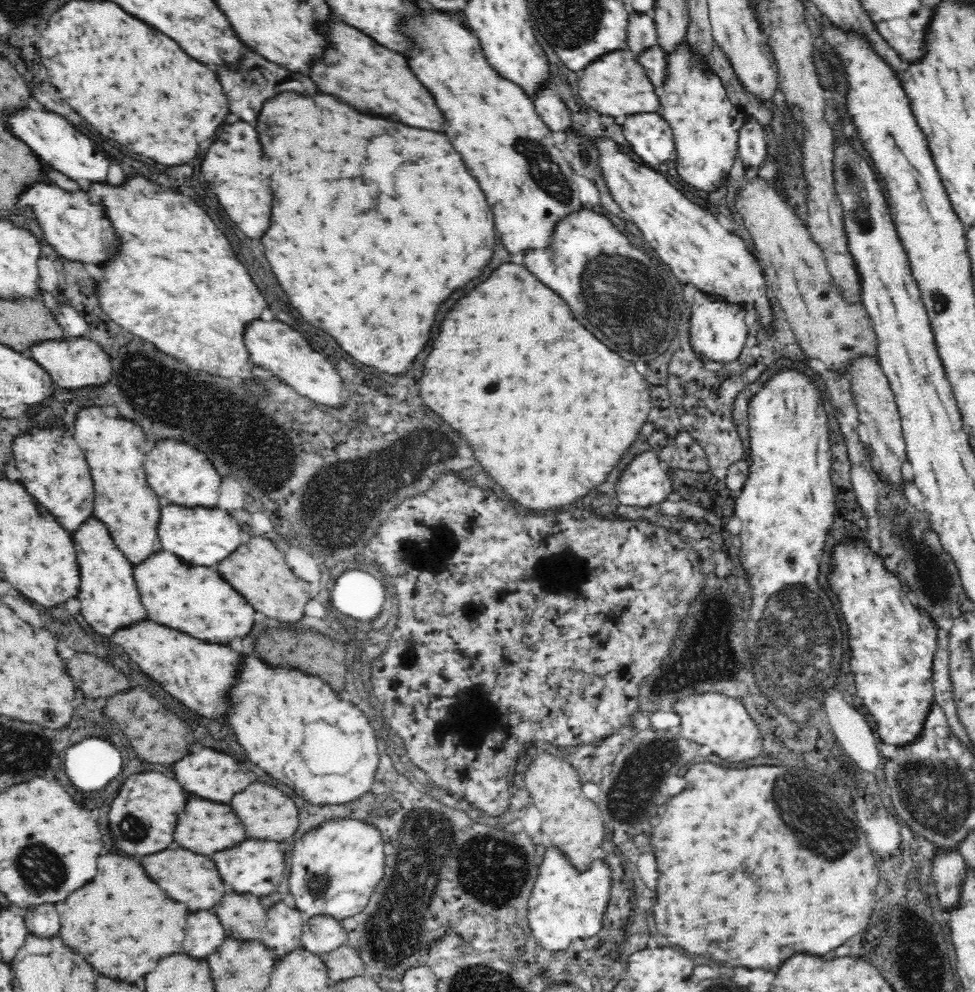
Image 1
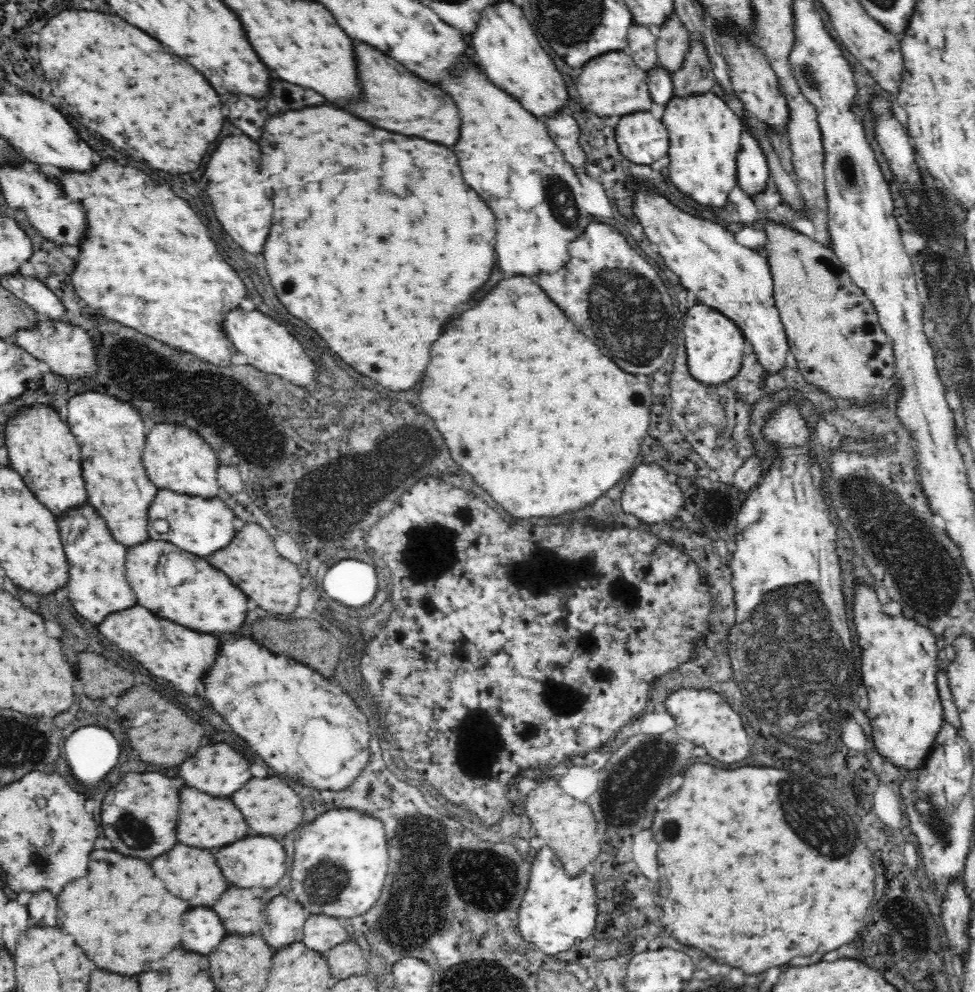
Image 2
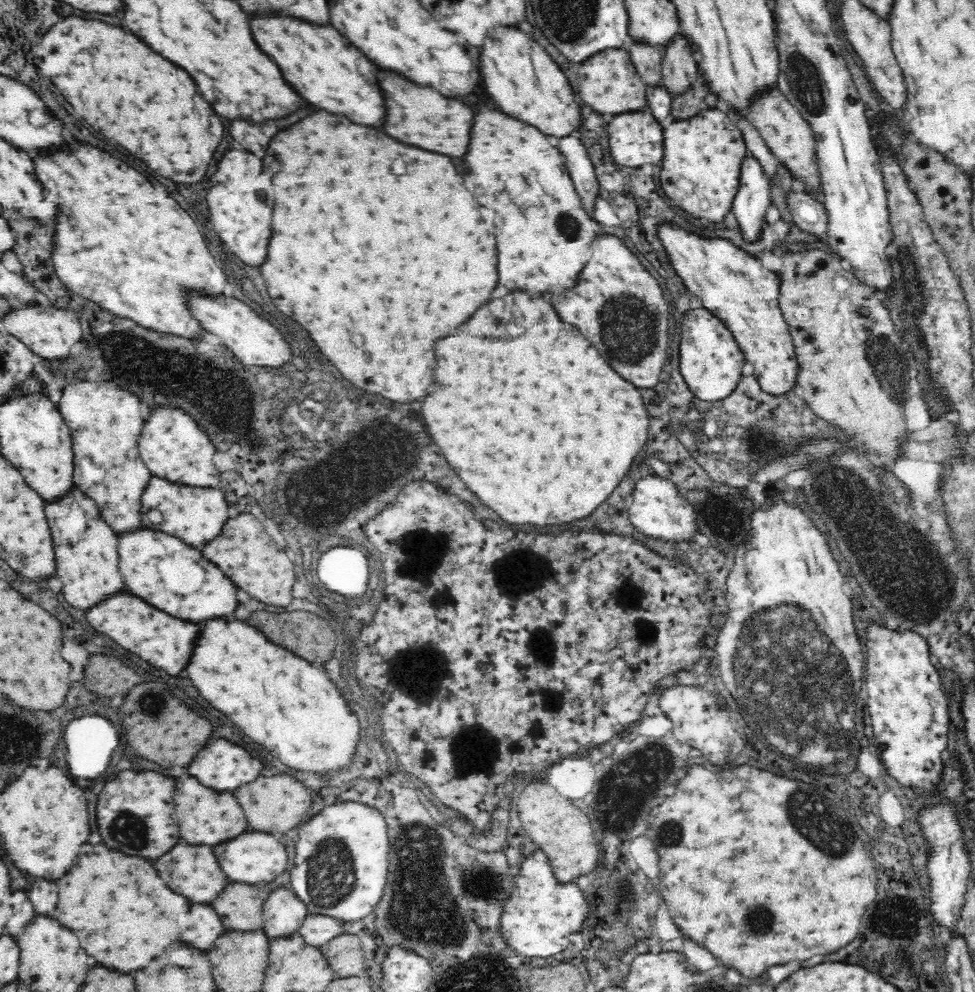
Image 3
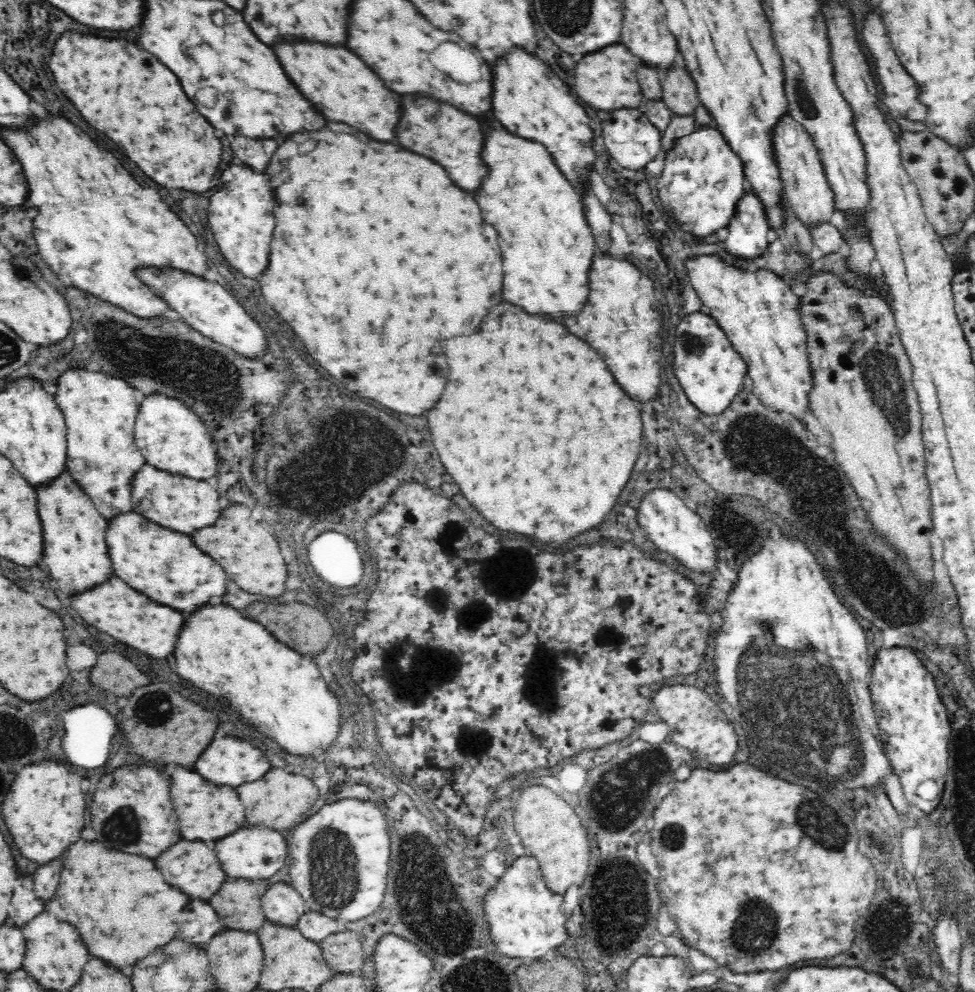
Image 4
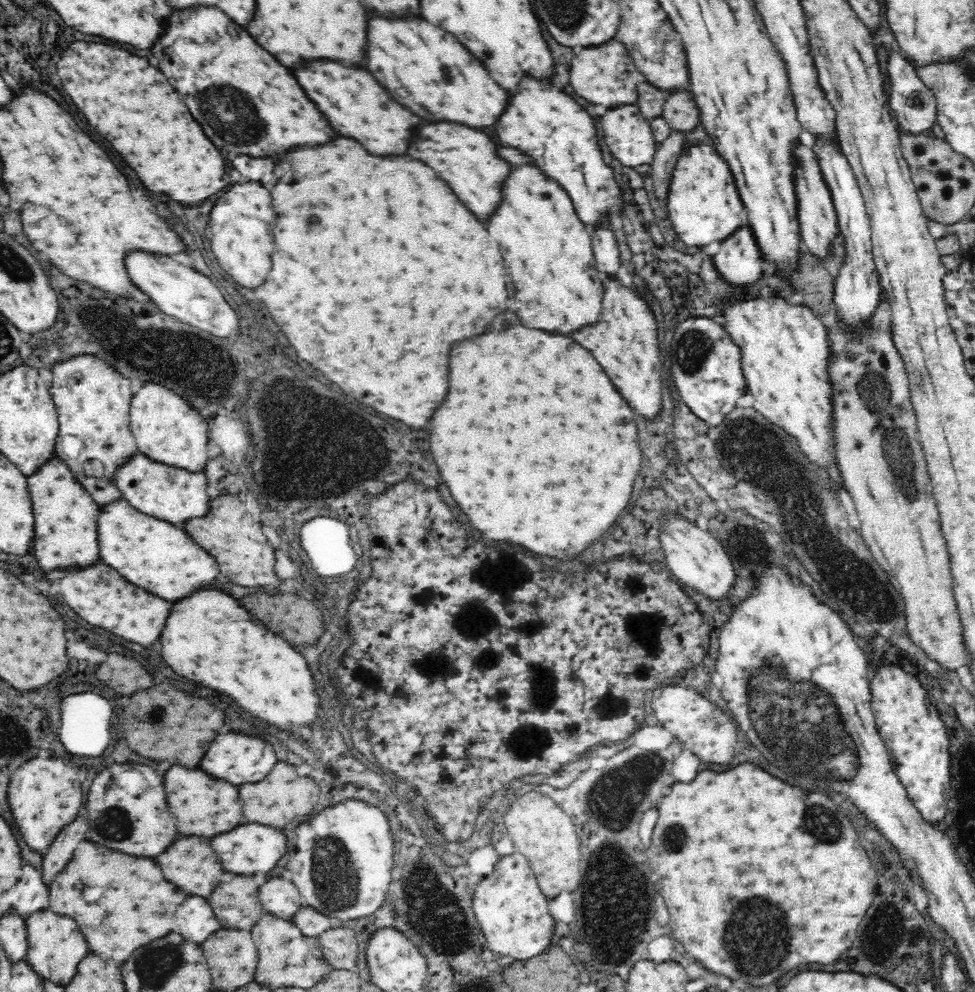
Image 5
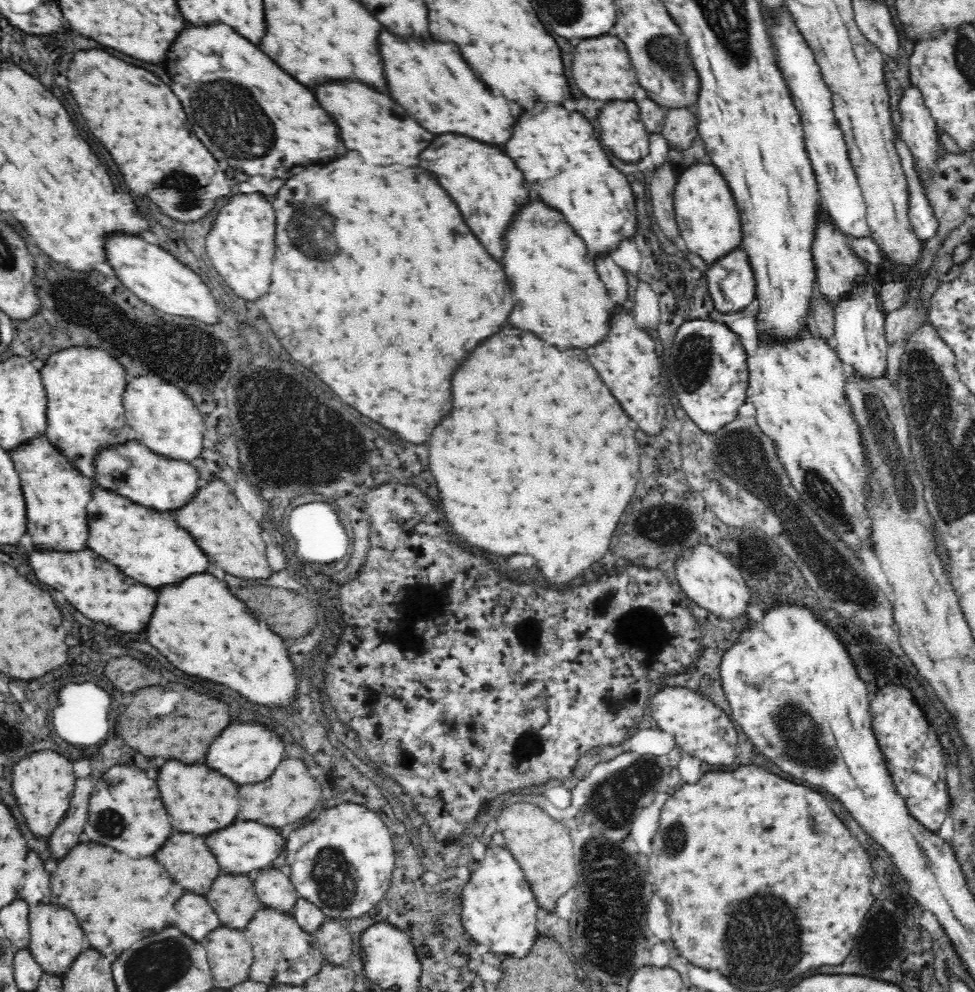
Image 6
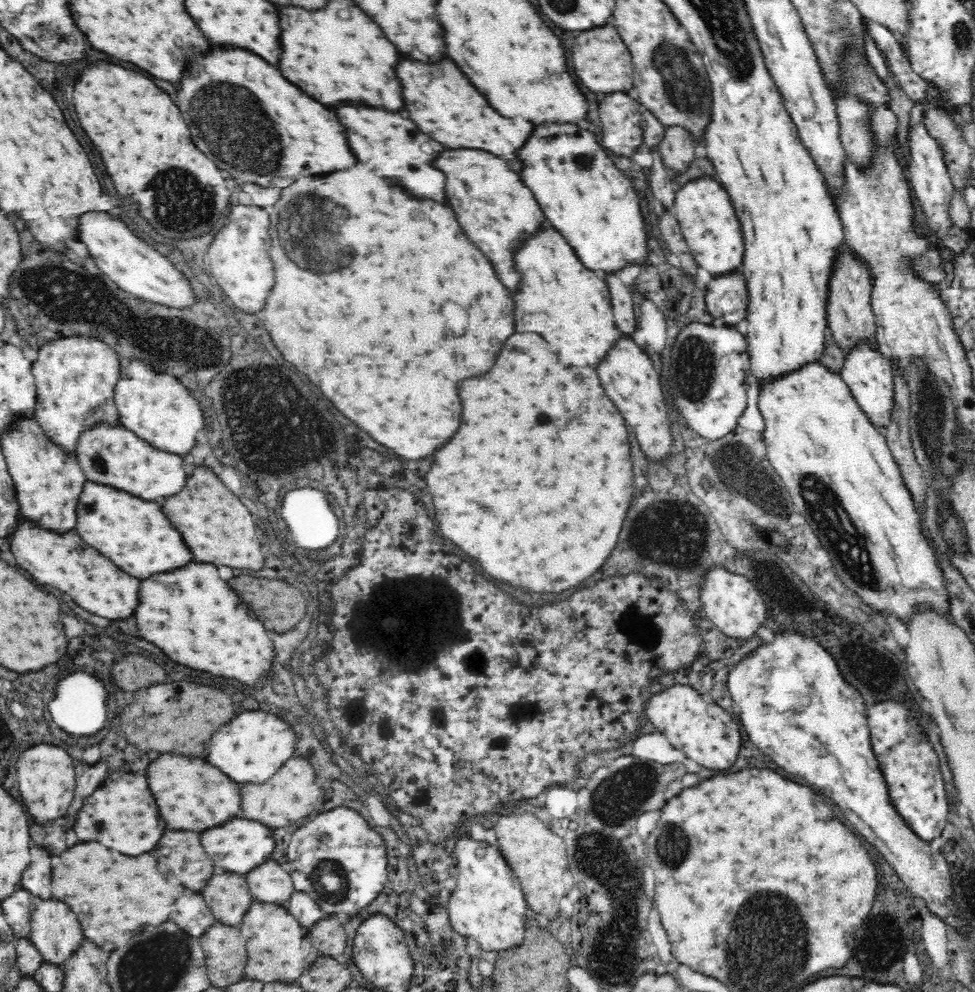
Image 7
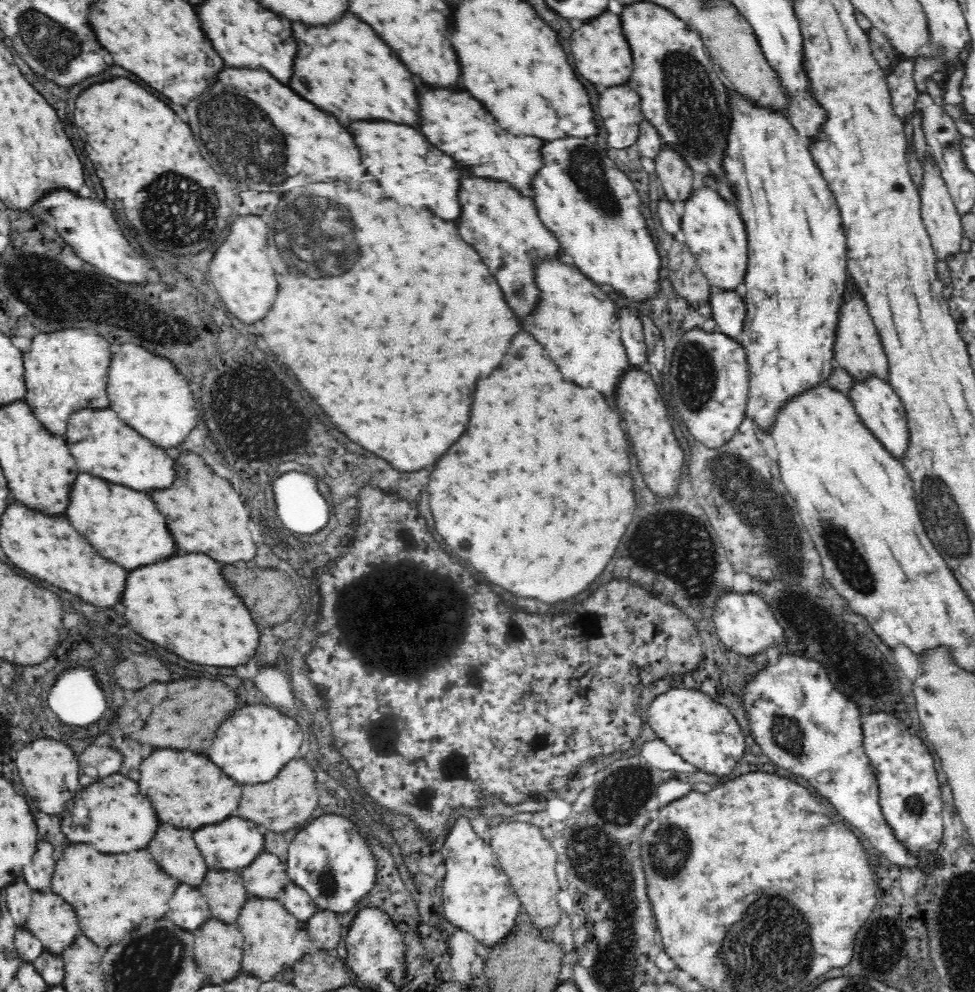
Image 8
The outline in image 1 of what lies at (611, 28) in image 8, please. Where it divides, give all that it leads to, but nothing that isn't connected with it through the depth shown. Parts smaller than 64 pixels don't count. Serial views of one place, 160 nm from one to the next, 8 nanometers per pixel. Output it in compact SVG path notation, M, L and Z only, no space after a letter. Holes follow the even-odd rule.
M616 50L612 54L606 54L598 58L598 62L592 62L584 76L580 78L580 94L586 104L590 104L600 114L610 116L630 116L640 112L656 112L660 106L660 100L656 96L654 84L650 82L646 70L636 60L636 54L628 50Z

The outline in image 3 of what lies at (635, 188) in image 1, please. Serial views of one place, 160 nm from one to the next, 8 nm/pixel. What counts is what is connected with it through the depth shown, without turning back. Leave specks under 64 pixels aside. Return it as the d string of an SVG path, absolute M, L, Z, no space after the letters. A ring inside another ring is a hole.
M674 222L658 224L656 236L666 248L668 260L684 280L688 292L700 298L702 306L732 331L745 359L754 366L761 388L772 394L792 390L796 386L798 363L788 325L778 306L779 276L729 238L706 238Z

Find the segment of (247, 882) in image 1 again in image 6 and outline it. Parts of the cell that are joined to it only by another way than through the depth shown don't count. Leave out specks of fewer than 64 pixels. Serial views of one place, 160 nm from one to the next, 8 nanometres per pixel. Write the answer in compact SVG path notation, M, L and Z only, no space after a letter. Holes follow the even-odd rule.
M242 820L228 826L226 830L210 834L206 842L214 852L214 856L218 858L220 868L232 874L248 874L250 870L268 868L274 862L274 858L280 856L284 850L284 838L274 828L268 828L260 822L242 822Z

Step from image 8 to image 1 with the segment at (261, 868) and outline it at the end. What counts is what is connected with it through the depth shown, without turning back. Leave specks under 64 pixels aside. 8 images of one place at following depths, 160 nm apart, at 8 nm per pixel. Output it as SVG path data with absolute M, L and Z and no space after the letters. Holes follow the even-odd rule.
M283 902L274 904L268 914L266 930L259 940L276 956L286 956L288 952L302 948L301 936L305 923L299 910L288 907Z

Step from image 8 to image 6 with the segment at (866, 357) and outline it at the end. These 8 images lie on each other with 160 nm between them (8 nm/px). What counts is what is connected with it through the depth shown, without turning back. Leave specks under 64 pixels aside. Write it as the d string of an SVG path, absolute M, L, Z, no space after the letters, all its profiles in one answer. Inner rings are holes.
M822 207L819 210L815 222L814 236L810 245L812 262L815 270L815 283L817 292L822 293L832 301L832 306L838 299L847 293L853 286L856 277L861 277L866 271L872 268L863 260L860 260L847 247L847 237L830 218L830 213Z

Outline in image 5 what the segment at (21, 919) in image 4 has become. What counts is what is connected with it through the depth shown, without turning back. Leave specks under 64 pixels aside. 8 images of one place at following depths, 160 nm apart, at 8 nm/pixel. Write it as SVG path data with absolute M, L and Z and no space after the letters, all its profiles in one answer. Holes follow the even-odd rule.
M32 866L22 868L22 878L26 878L22 896L14 902L14 912L26 920L32 913L48 908L48 888L40 880L40 872Z

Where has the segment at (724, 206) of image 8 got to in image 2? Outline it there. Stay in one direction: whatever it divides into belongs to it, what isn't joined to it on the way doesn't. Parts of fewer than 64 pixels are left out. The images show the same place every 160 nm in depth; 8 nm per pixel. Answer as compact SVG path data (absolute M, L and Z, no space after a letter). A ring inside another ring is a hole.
M690 93L689 95L673 94L664 107L664 118L670 132L670 162L668 166L669 177L680 191L690 195L700 206L708 204L712 210L724 208L728 202L728 193L737 184L737 155L741 145L740 135L746 128L740 115L733 111L733 107L723 97L716 93Z

